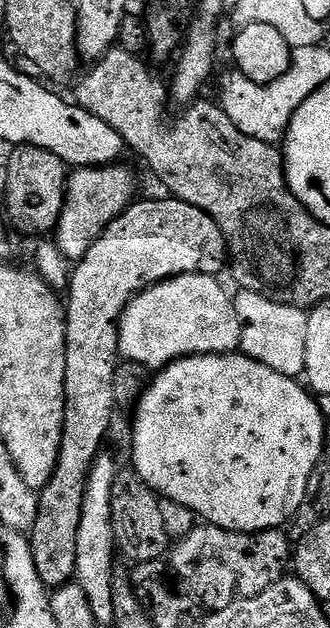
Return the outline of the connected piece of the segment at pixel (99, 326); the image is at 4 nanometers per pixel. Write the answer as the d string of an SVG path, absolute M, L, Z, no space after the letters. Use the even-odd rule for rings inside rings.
M174 197L162 198L163 199L143 200L140 198L138 201L132 202L130 207L124 209L122 213L100 233L97 237L97 241L93 241L89 253L85 253L85 257L74 264L71 273L69 294L66 296L68 299L65 299L67 348L65 349L65 421L63 422L63 436L61 437L61 445L59 446L57 465L53 469L53 477L49 477L49 481L43 486L42 491L38 492L39 508L37 509L37 521L29 532L29 542L31 544L31 552L33 553L33 565L37 565L37 577L41 577L41 581L48 589L63 587L67 583L72 582L75 577L75 566L77 565L77 529L81 525L81 517L83 516L83 495L87 491L87 474L90 473L91 466L95 464L95 459L104 450L103 438L110 433L111 422L114 421L115 414L117 414L115 398L113 397L113 377L121 362L119 353L119 319L123 315L124 309L131 304L135 296L140 295L142 291L146 291L147 288L152 287L155 283L164 283L166 279L172 279L178 275L214 275L219 277L222 276L223 267L225 271L229 263L227 238L221 233L217 221L213 221L213 217L209 217L209 213L201 213L201 209L197 209L197 205L189 205L185 201Z

